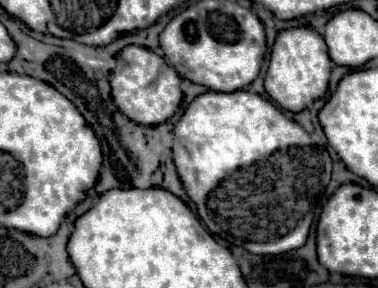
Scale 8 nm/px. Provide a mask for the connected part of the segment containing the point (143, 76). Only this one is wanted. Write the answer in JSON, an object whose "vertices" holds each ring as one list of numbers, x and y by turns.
{"vertices":[[127,45,117,55,117,65,111,73,111,95,115,99,115,105,131,121,139,125,159,125,167,121,181,103,181,75,151,49]]}

